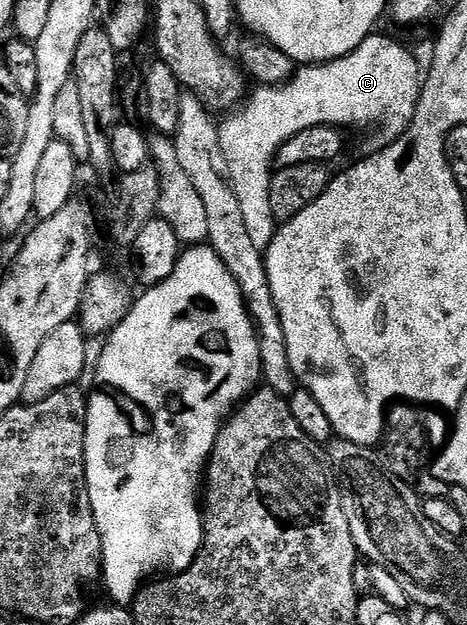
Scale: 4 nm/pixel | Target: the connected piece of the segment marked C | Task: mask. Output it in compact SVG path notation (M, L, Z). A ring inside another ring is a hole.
M376 31L344 57L321 65L297 68L295 75L285 85L253 88L253 93L251 90L250 96L243 102L242 107L237 108L231 115L225 116L228 118L225 121L221 120L219 127L222 159L226 159L228 182L234 187L234 195L238 195L238 208L242 210L242 220L246 222L246 231L254 247L262 251L267 250L272 242L272 236L277 231L278 223L272 218L268 196L276 152L291 136L298 135L299 132L310 127L353 125L356 129L376 129L372 133L373 146L376 149L385 149L405 133L408 124L414 119L420 102L421 84L422 65L420 69L415 55L410 50L403 49L394 38L383 37L380 31Z

